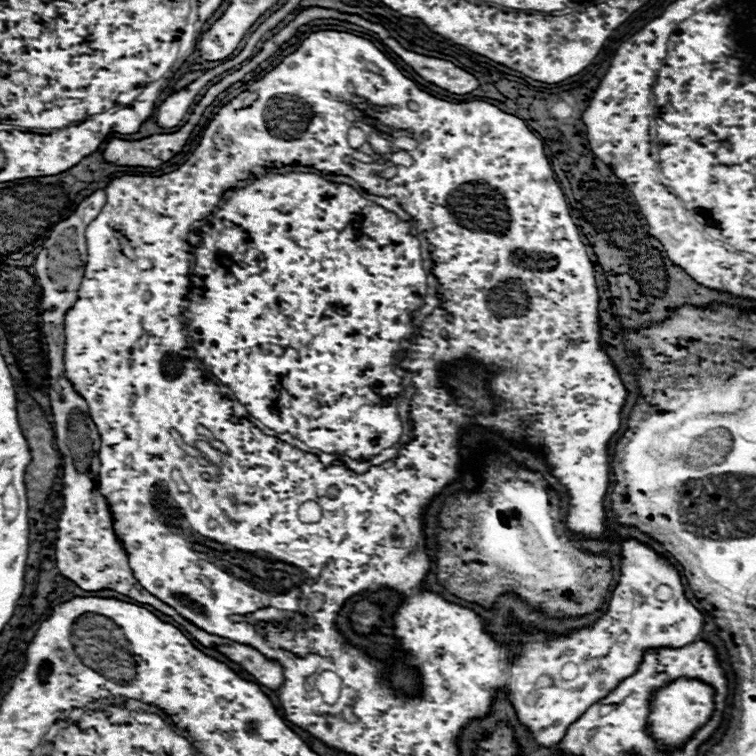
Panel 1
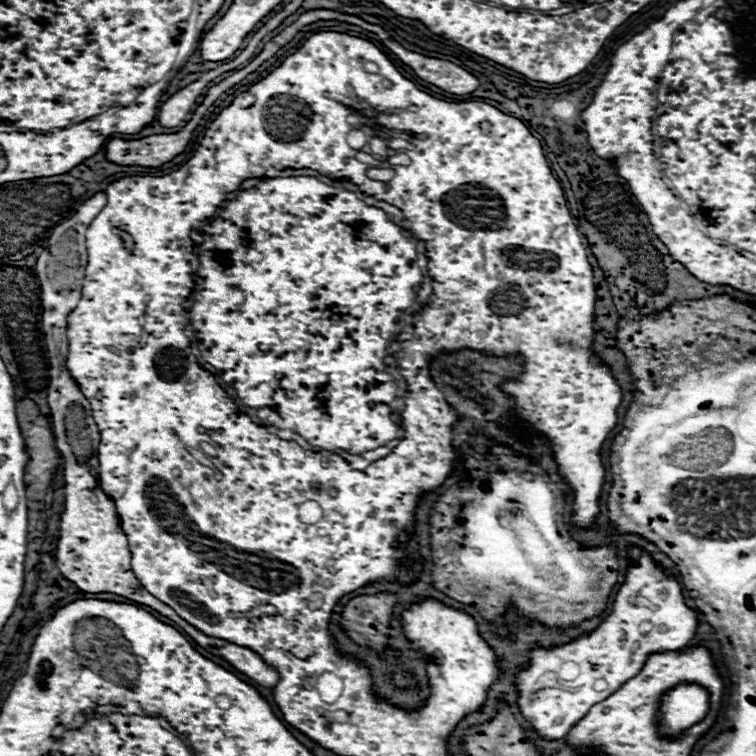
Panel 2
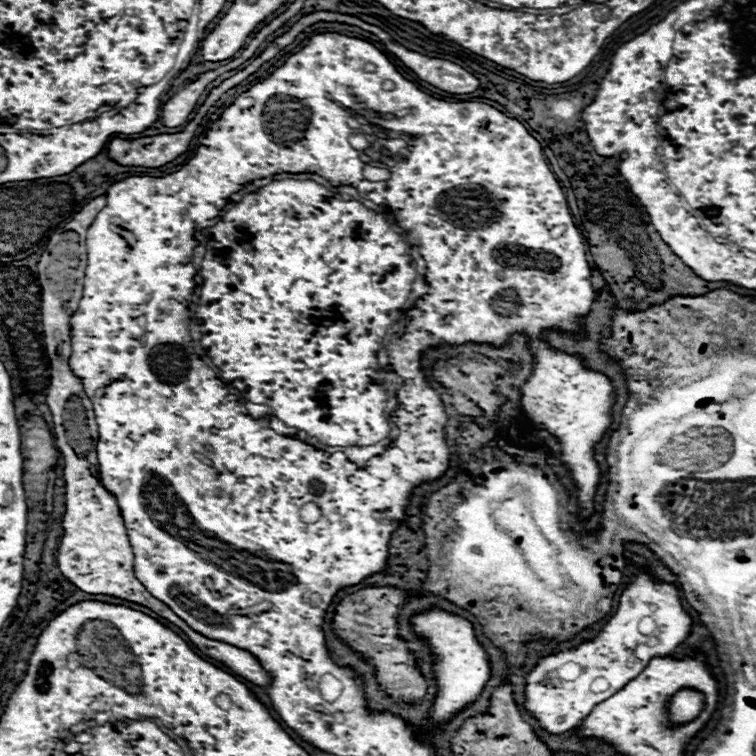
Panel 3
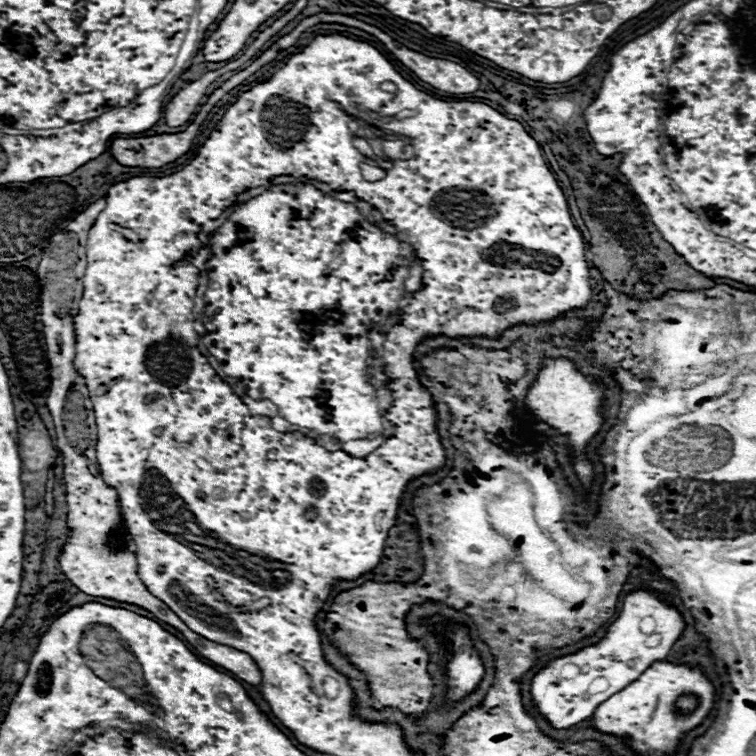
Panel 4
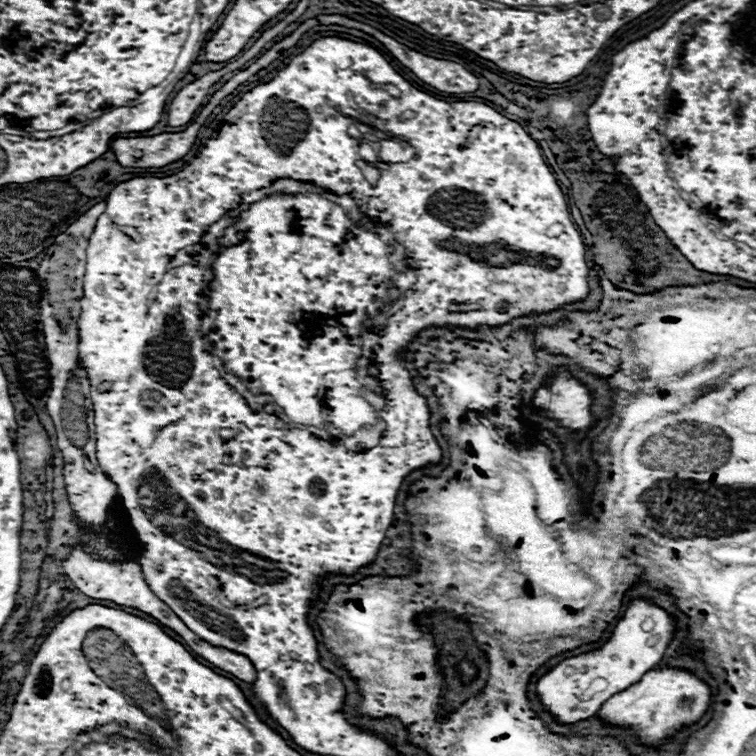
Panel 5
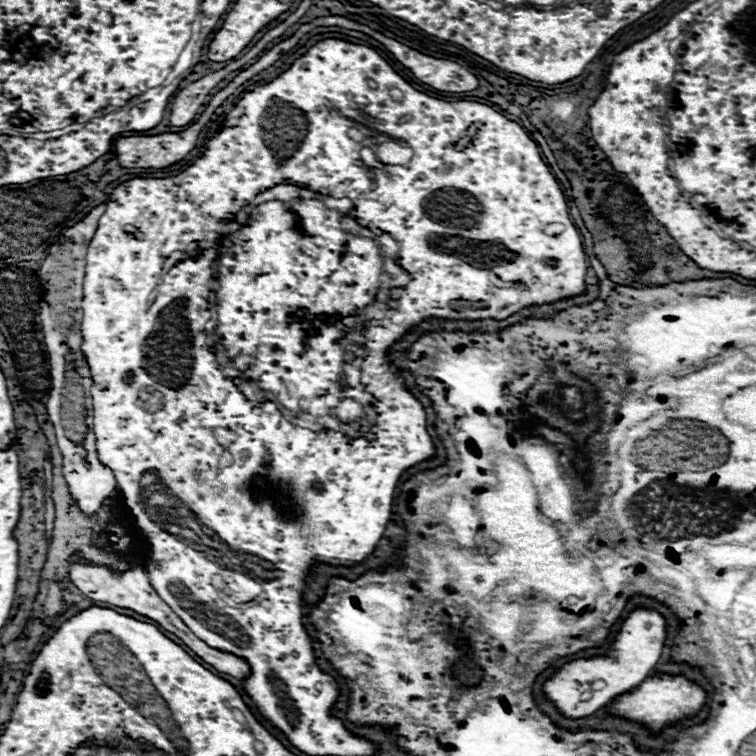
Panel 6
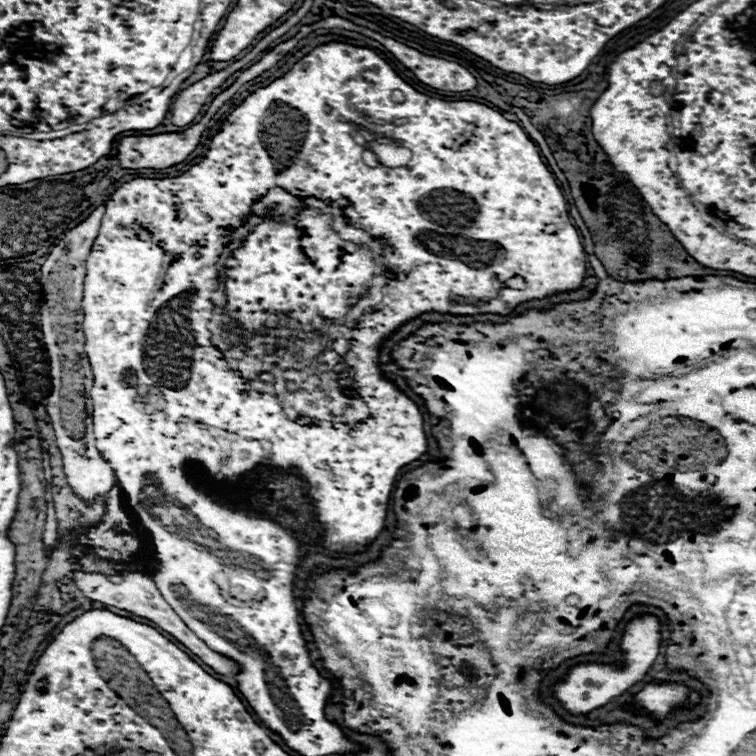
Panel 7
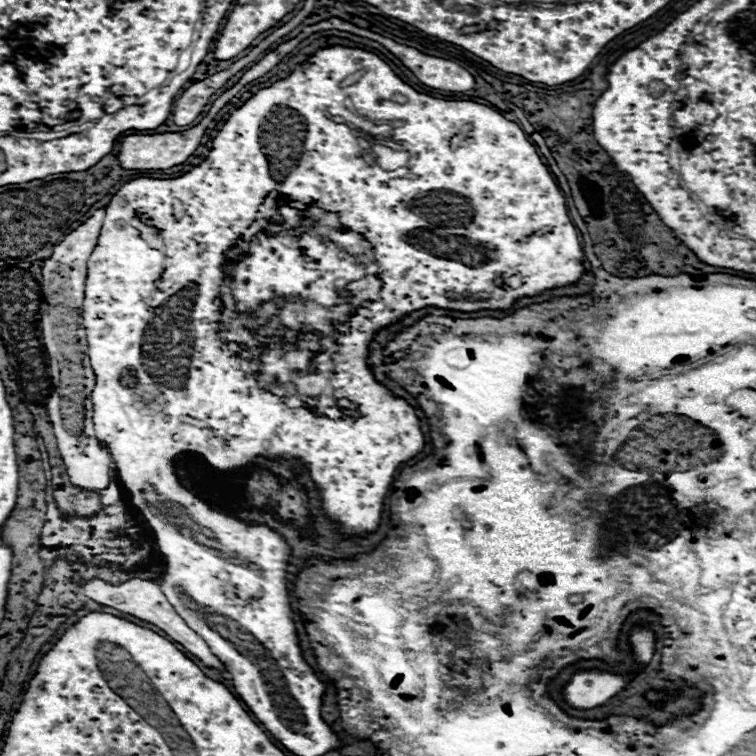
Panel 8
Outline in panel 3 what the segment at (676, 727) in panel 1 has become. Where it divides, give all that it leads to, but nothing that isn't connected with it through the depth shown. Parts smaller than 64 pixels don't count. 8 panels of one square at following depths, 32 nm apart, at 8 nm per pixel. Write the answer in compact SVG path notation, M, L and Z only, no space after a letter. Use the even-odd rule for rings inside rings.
M684 690L678 692L672 698L670 704L670 712L672 712L672 720L674 722L688 722L694 716L698 716L698 712L702 710L702 694L696 690Z

